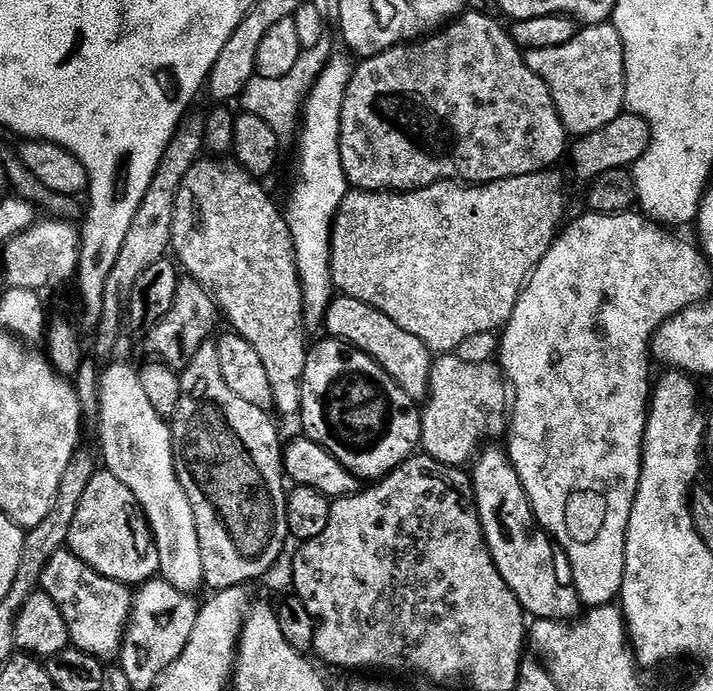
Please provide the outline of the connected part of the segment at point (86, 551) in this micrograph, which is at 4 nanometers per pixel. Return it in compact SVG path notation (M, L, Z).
M93 471L90 486L86 486L82 502L78 502L78 514L74 514L74 522L67 525L66 532L67 551L86 562L88 568L119 584L144 584L160 571L156 541L152 539L152 529L144 519L138 498L112 472Z

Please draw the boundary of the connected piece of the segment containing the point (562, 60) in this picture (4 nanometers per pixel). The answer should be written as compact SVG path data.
M589 24L581 29L573 40L557 48L536 48L526 56L530 70L548 84L565 128L576 138L602 130L626 108L624 43L615 24Z

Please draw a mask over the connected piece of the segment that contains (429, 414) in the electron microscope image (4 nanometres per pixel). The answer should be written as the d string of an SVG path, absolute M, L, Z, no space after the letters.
M440 354L433 359L426 403L420 417L420 443L430 458L453 466L467 465L473 459L472 451L480 440L480 415L492 408L491 386L476 383L480 375L490 375L492 367L491 363L462 362L462 358L454 354Z

